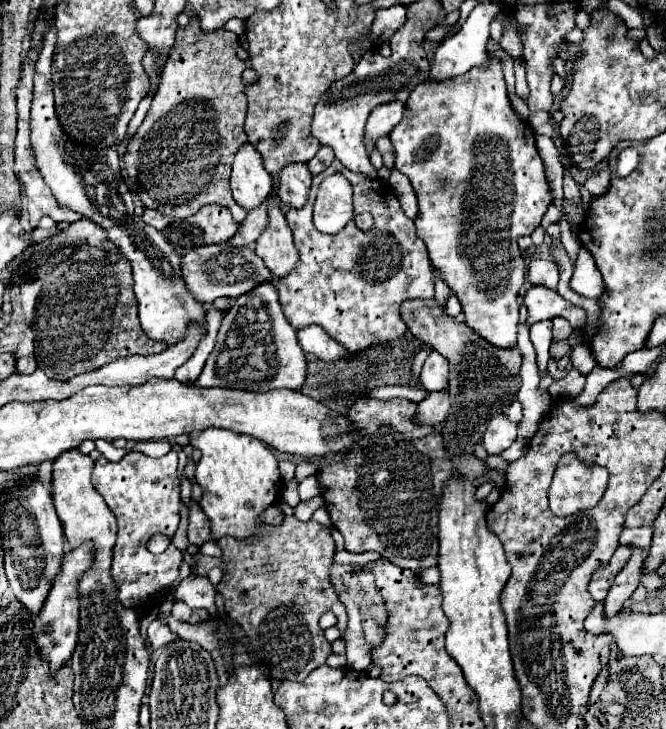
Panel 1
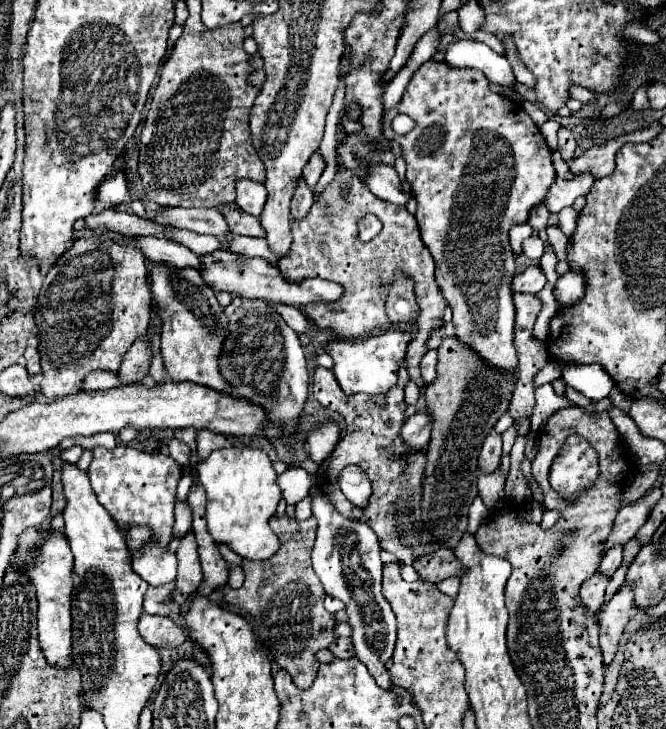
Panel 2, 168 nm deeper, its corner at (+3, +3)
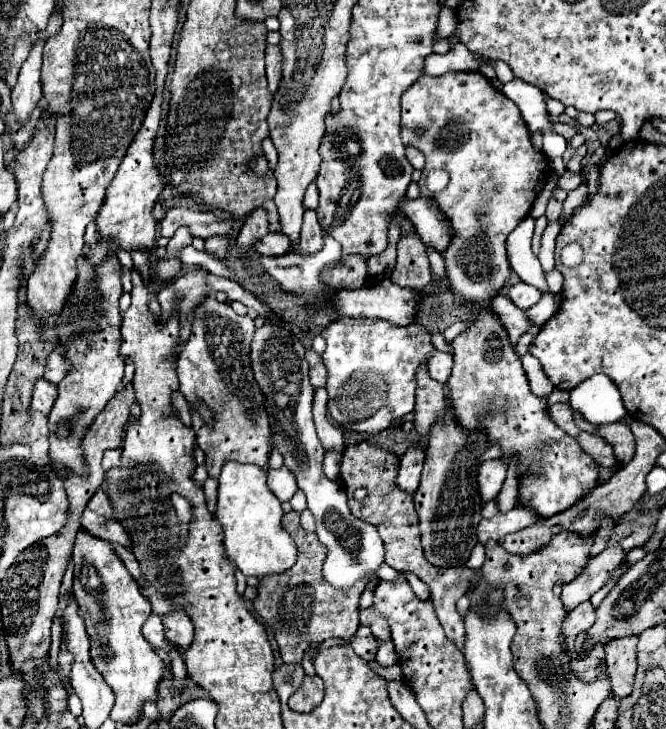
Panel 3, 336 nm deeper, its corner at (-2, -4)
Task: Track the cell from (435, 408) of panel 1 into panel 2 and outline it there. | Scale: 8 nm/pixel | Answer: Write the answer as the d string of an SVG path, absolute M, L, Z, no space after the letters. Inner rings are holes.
M425 412L413 414L405 424L403 424L403 444L413 450L425 450L429 444L429 434L431 434L431 416Z

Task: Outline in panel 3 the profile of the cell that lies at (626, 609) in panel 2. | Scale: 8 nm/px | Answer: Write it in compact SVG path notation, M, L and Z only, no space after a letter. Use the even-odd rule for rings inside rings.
M628 635L612 639L604 647L612 691L618 697L626 697L632 691L632 681L636 673L636 643L638 635Z

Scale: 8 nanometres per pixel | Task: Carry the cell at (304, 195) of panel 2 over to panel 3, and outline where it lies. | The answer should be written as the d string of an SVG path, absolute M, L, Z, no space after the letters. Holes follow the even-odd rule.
M314 209L304 211L304 223L300 233L300 243L296 245L296 251L300 253L316 253L322 245L322 227L318 223L318 215Z

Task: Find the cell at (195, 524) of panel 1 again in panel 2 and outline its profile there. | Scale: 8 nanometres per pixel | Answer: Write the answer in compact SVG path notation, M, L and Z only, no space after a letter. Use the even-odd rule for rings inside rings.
M193 532L181 538L179 548L177 548L177 558L179 558L179 570L175 578L175 588L169 594L171 600L183 604L193 592L197 592L199 582L203 578L201 568L199 568L199 554L197 554L197 542Z

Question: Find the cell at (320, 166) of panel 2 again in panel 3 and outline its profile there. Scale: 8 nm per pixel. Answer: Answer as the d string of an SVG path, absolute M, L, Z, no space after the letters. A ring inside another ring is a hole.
M312 181L304 195L304 209L316 209L316 207L318 207L318 187L316 181Z

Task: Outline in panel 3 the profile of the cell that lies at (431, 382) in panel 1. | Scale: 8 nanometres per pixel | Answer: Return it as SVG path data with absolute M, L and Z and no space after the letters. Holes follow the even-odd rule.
M340 317L340 321L330 323L322 331L326 339L326 351L322 355L322 363L328 369L328 411L332 419L352 431L360 433L380 433L388 427L388 421L394 417L404 417L414 409L414 391L416 391L416 367L422 361L430 361L430 377L438 383L446 383L452 371L452 355L440 353L430 343L430 333L420 325L398 327L382 319L352 319Z

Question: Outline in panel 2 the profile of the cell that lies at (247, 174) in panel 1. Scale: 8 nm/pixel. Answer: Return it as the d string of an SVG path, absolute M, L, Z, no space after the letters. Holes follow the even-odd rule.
M239 180L237 182L235 204L239 206L239 210L253 214L253 216L261 216L265 200L267 200L267 190L261 182L253 182L253 180Z

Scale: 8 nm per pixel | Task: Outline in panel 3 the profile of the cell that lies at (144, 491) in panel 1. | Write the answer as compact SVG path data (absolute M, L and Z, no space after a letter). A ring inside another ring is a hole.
M108 449L104 451L104 457L102 457L102 469L104 471L110 471L112 467L120 467L122 465L122 449Z

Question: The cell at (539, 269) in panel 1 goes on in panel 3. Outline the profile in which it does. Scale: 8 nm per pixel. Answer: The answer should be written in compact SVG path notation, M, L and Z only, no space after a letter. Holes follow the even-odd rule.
M520 281L520 283L516 283L516 285L512 285L512 287L508 289L508 297L510 297L520 309L530 309L532 305L536 305L536 303L540 301L542 293L540 293L536 287Z

